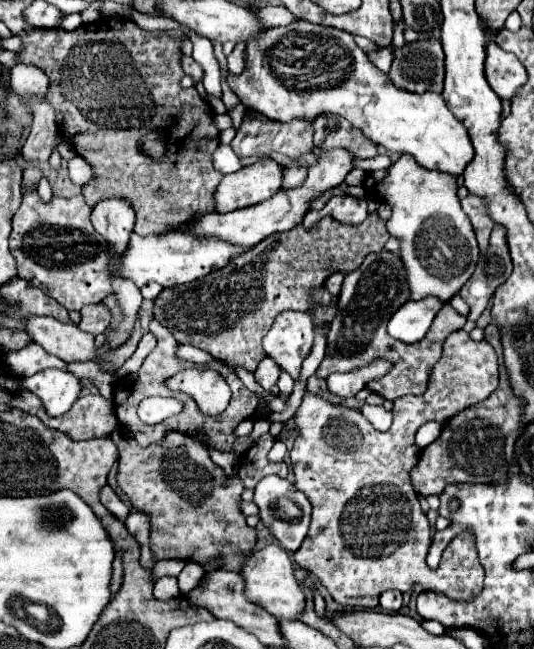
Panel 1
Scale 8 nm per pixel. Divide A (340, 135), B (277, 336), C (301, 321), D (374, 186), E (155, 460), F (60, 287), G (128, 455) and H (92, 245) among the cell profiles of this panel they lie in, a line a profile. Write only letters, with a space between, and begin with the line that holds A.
A
B C
D
E G
F H

